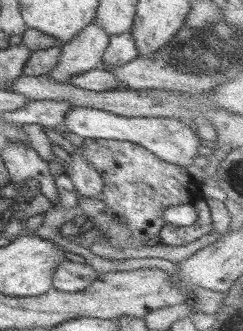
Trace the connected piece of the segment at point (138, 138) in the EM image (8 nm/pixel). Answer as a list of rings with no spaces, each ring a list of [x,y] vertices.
[[[73,107],[65,113],[64,121],[66,130],[74,140],[95,138],[95,140],[131,142],[134,146],[148,150],[163,162],[180,167],[191,165],[193,158],[198,155],[198,135],[174,118],[124,117],[91,107]]]

